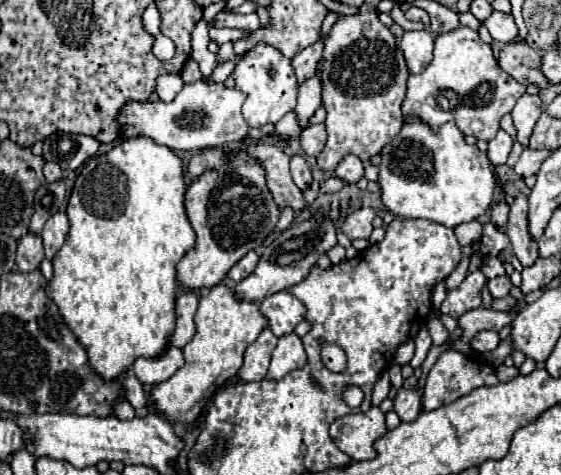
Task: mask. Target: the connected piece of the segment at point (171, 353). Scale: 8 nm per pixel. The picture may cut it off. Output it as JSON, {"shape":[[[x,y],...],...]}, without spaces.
{"shape":[[[167,347],[159,357],[155,359],[143,359],[139,357],[133,363],[133,373],[141,383],[157,385],[161,381],[167,381],[181,365],[183,365],[183,351],[177,347]]]}

